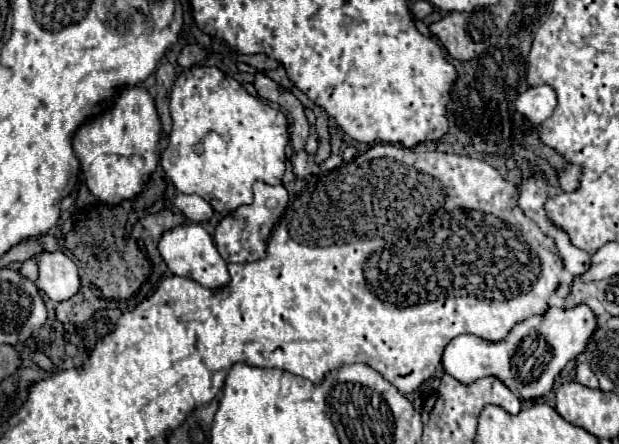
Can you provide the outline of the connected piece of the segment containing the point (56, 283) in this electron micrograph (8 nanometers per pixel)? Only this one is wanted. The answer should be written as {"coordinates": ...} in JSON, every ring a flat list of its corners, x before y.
{"coordinates":[[43,250,37,256,33,256,33,260,37,262,37,268,39,268,39,276,35,284,51,300,63,302,77,294,79,274,77,274,75,262,69,256,65,256,59,250,55,252]]}

